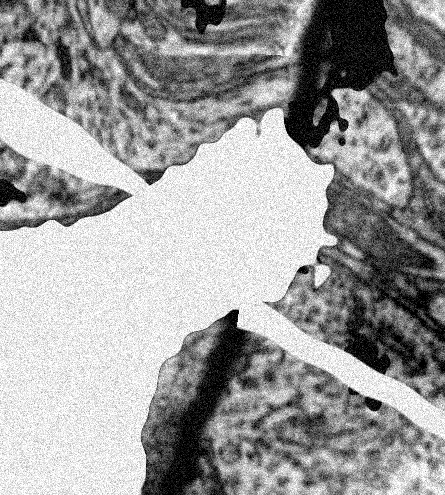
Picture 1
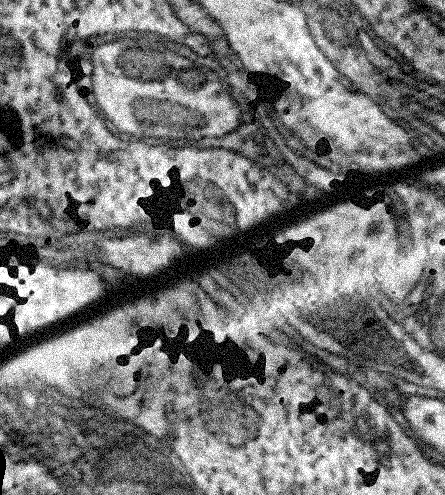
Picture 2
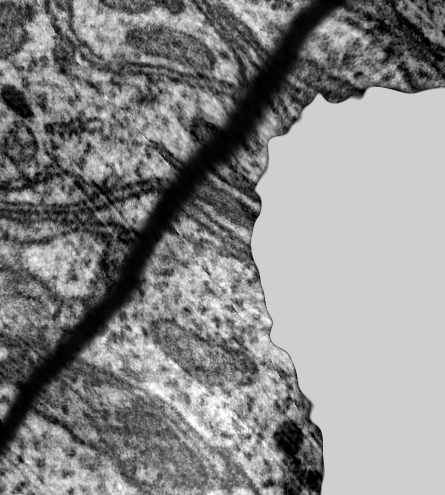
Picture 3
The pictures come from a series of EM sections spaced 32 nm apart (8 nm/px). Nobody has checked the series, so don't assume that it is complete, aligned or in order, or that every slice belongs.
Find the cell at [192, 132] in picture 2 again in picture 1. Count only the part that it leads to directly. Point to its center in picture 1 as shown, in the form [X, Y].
[125, 33]

